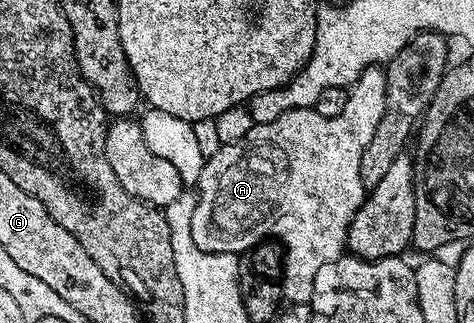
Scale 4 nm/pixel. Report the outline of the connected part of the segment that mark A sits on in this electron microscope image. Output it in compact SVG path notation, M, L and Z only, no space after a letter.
M377 66L366 68L364 73L350 85L346 110L342 110L342 114L338 114L338 118L322 118L322 114L318 114L315 108L295 108L289 112L282 113L278 118L274 118L274 122L252 124L249 127L249 132L241 140L236 140L233 144L222 145L213 156L211 153L205 159L204 169L201 171L198 191L196 192L194 218L190 224L190 234L194 238L194 242L198 242L198 246L207 252L243 254L256 244L272 238L268 236L277 236L288 247L288 260L286 256L282 264L284 300L288 304L311 304L312 295L314 294L314 278L318 274L318 270L322 270L322 266L327 260L336 260L338 257L345 255L350 222L354 218L356 211L359 210L360 205L363 204L366 195L366 189L362 186L362 178L360 177L362 150L370 143L370 138L374 138L374 130L378 130L378 122L385 110L386 71L383 67Z

